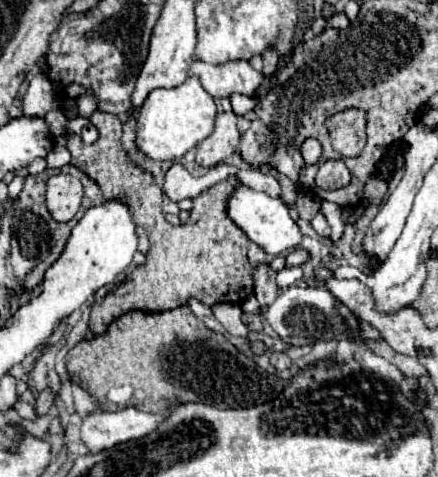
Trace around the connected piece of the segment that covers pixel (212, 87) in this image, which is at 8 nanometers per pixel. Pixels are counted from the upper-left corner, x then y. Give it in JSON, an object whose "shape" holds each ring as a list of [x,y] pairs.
{"shape":[[[202,61],[192,63],[192,75],[196,75],[202,87],[214,99],[228,99],[234,93],[254,97],[262,83],[262,73],[254,71],[248,61],[230,61],[224,65],[208,65]]]}

